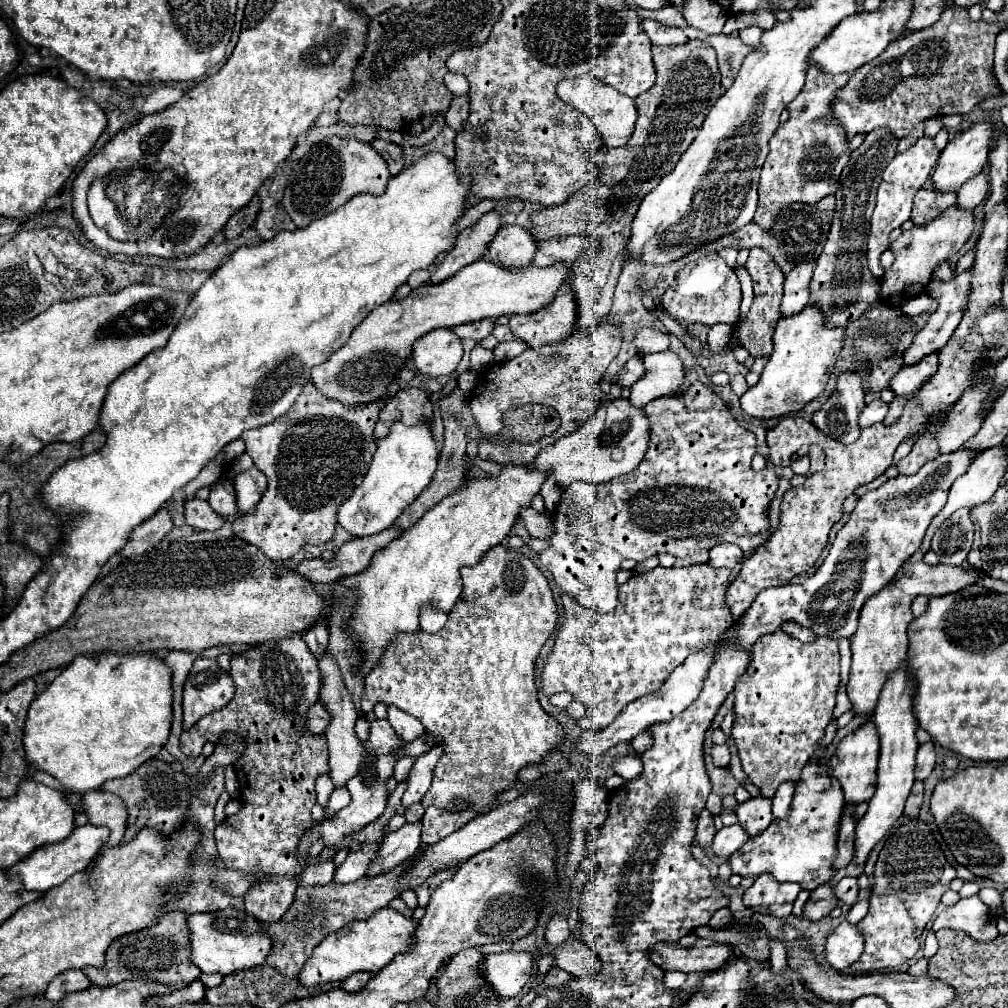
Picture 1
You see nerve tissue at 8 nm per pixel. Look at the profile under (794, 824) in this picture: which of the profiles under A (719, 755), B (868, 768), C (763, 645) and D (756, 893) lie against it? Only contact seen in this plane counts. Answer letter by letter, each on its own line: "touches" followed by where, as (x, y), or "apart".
A: apart
B: touches (838, 782)
C: touches (803, 767)
D: touches (777, 879)

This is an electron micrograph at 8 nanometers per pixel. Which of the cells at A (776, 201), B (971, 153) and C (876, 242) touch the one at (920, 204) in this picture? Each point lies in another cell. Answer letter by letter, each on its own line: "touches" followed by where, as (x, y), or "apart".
A: apart
B: touches (943, 192)
C: touches (912, 202)

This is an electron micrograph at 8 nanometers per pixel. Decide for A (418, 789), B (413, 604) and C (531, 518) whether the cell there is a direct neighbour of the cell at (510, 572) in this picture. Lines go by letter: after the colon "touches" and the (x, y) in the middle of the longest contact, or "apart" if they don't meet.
A: touches (433, 768)
B: touches (469, 565)
C: apart

